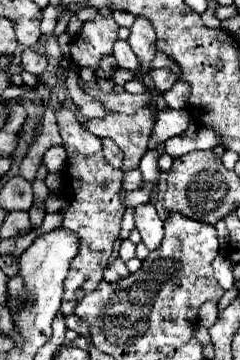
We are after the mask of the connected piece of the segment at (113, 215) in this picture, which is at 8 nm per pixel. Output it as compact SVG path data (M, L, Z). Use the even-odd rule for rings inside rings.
M70 108L56 110L56 120L60 126L60 136L64 138L64 148L68 152L68 166L66 166L66 182L62 192L72 190L72 198L66 200L66 206L60 210L64 214L62 226L70 228L80 238L80 252L70 264L70 272L64 280L64 294L62 294L62 306L60 314L70 316L74 314L74 306L90 294L96 284L102 280L102 270L108 264L108 258L112 256L114 242L118 240L122 216L124 216L124 204L120 204L120 176L122 172L114 166L110 166L102 154L102 142L98 136L84 130L84 126L76 120Z

